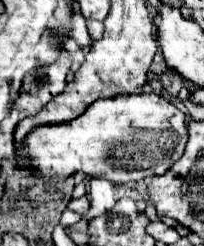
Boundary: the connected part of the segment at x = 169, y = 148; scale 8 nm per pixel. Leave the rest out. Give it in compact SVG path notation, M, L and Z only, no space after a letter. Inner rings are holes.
M154 92L96 100L82 116L64 124L32 128L16 150L16 166L40 174L46 182L82 172L112 184L162 176L182 154L188 140L184 112ZM24 160L24 164L18 162Z

